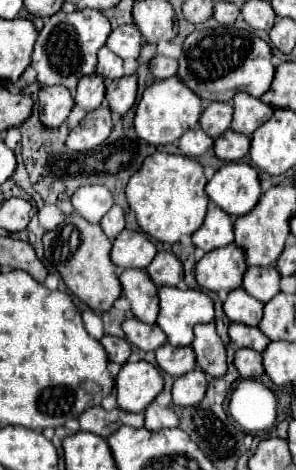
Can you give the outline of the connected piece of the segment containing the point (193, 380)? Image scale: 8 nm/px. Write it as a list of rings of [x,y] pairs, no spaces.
[[[196,368],[176,378],[172,388],[172,398],[174,398],[174,404],[178,406],[194,406],[204,400],[206,390],[208,390],[208,376],[204,376],[204,372]]]

